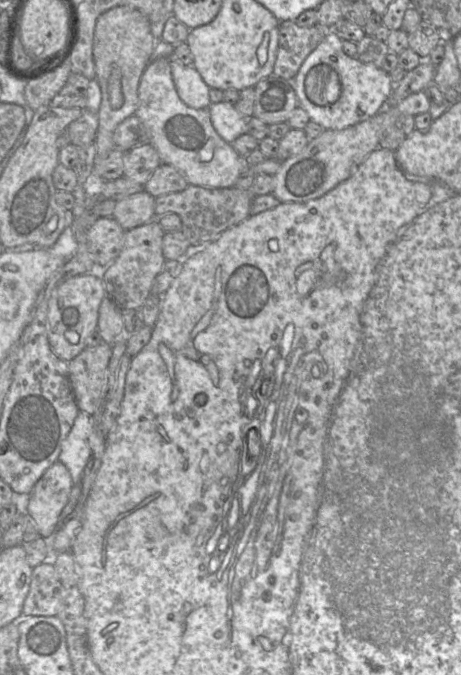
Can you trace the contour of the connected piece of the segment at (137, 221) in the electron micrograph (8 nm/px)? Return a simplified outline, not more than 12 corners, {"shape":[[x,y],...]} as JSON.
{"shape":[[146,191],[116,202],[113,218],[126,231],[156,220]]}

